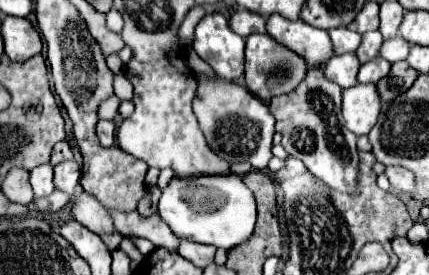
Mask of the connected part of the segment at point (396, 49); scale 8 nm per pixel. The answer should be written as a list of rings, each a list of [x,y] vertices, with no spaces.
[[[394,37],[394,39],[388,39],[382,43],[382,49],[380,49],[380,57],[384,57],[386,61],[394,63],[394,61],[402,61],[408,57],[408,51],[410,51],[410,45],[404,37]]]

